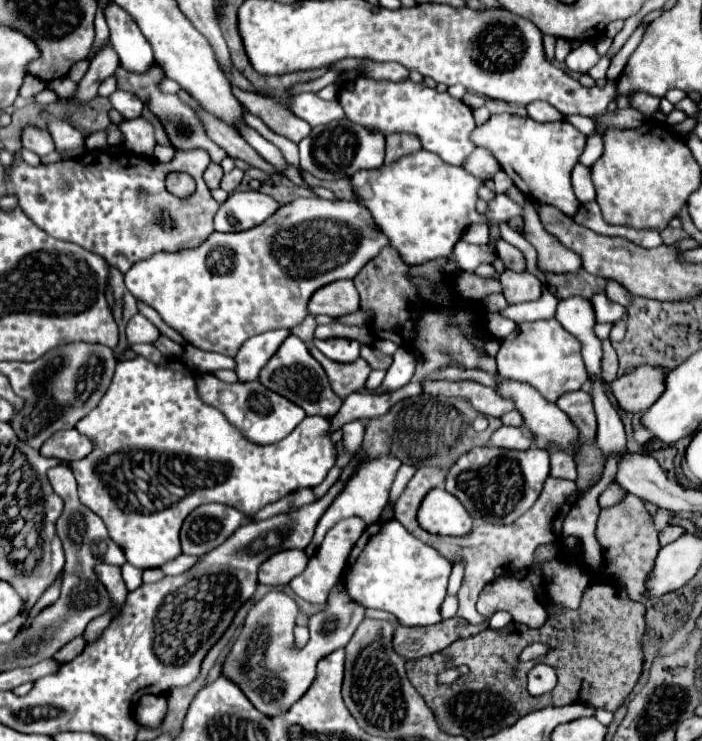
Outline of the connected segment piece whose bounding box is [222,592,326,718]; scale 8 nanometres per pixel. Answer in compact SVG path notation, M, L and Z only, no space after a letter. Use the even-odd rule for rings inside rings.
M270 592L266 594L248 614L244 628L236 640L236 644L232 646L228 658L224 660L224 676L228 676L230 680L234 680L242 692L248 696L248 700L266 716L282 716L284 712L288 712L288 708L300 700L304 696L304 692L314 684L316 680L316 658L312 656L312 652L326 652L326 650L312 650L312 642L306 644L306 648L296 650L294 648L294 620L298 614L298 606L294 604L292 598L288 598L284 592Z

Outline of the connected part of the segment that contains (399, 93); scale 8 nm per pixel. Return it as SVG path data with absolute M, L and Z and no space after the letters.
M360 74L352 80L346 80L342 88L338 84L338 102L344 108L346 118L352 122L366 128L378 128L384 134L416 134L422 142L422 148L438 154L450 164L462 164L464 158L476 148L468 138L472 128L476 128L472 110L464 102L452 98L448 92L428 88L424 82L412 82L410 78L400 82L372 80L370 76Z

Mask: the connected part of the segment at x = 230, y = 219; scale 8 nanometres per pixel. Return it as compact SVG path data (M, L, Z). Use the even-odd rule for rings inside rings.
M232 192L226 202L220 204L214 216L214 228L218 232L248 230L262 224L278 210L278 202L262 192Z

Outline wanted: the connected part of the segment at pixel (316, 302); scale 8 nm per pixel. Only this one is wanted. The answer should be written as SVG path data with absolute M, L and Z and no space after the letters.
M340 280L334 284L328 284L314 292L312 300L308 302L310 314L352 314L360 308L358 292L352 280Z

